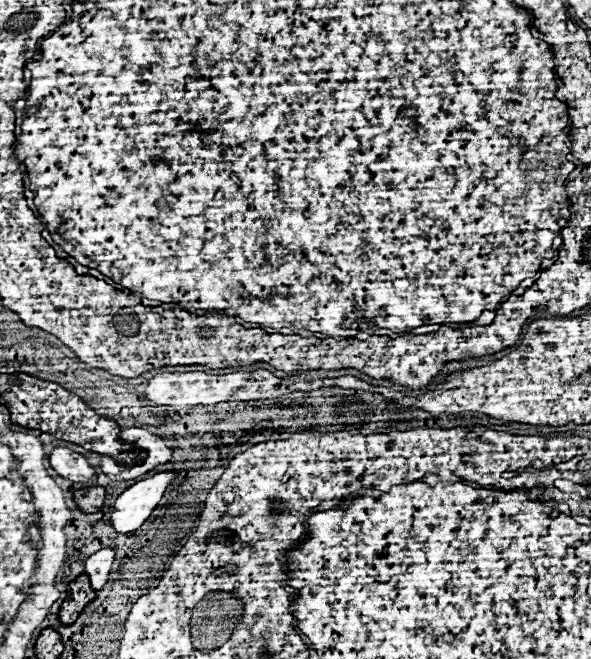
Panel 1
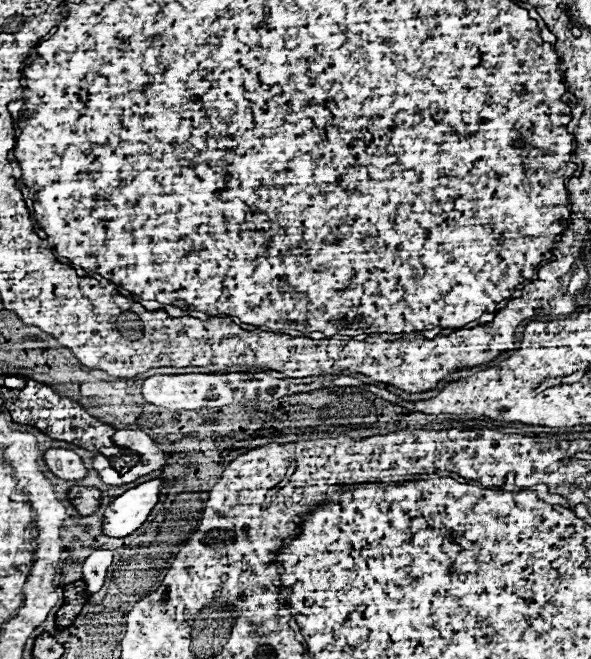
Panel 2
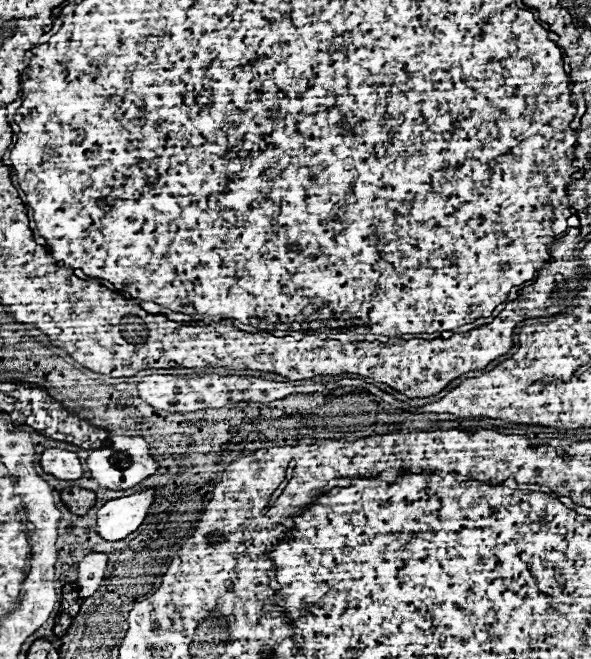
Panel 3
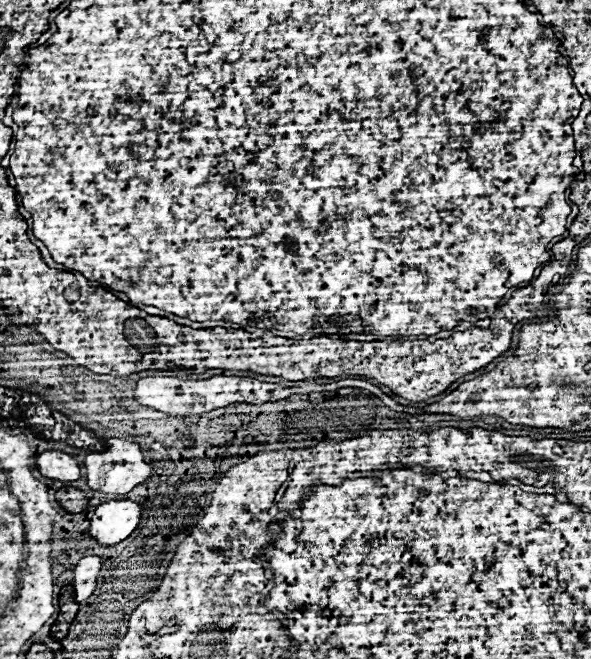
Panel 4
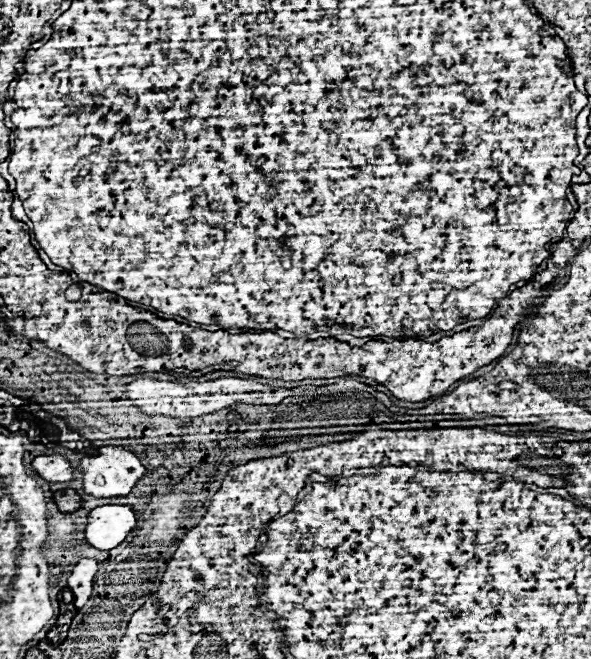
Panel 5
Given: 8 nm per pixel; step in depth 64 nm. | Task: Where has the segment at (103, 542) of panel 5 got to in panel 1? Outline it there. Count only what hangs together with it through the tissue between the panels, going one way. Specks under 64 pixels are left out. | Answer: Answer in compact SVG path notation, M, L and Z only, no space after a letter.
M160 472L124 490L112 506L112 514L110 514L112 528L118 534L130 534L138 530L148 520L152 510L158 506L166 486L174 478L176 478L174 472Z

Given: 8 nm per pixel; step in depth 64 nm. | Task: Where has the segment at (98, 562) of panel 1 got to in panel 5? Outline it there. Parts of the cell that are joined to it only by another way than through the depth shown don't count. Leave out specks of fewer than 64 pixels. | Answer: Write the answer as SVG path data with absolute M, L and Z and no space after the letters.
M82 558L68 576L68 588L74 594L74 606L78 610L88 602L92 594L92 578L96 570L98 570L98 562L94 558Z

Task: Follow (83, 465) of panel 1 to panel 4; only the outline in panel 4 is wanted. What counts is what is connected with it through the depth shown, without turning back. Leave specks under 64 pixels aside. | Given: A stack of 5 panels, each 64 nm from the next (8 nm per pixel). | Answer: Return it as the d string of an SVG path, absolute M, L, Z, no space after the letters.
M58 450L44 452L36 458L36 468L40 470L42 476L50 480L60 480L60 482L72 482L80 478L80 466L78 462Z

